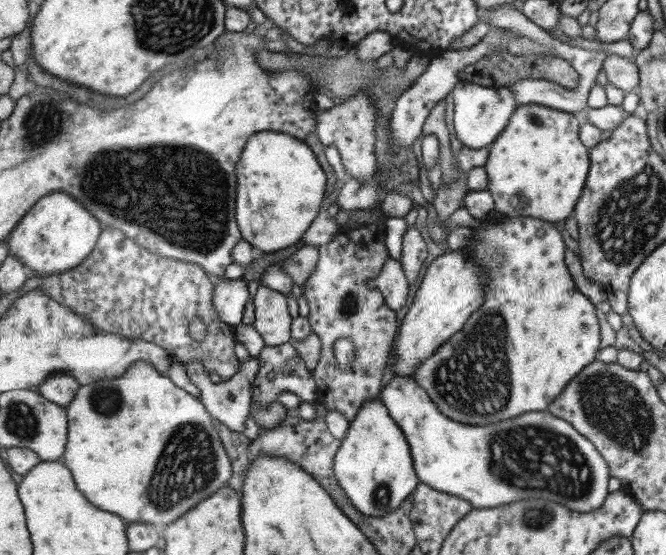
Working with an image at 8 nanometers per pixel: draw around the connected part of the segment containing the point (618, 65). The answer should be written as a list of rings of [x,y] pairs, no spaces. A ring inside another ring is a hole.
[[[607,56],[603,69],[607,73],[609,82],[624,93],[639,89],[640,70],[636,59],[623,58],[623,56]]]

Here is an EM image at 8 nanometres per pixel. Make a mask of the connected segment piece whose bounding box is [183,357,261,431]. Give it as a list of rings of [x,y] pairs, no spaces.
[[[258,357],[249,358],[241,363],[241,369],[237,371],[235,376],[226,381],[221,381],[219,384],[212,383],[209,379],[209,372],[205,370],[203,361],[199,359],[191,359],[191,361],[183,364],[185,373],[200,393],[199,399],[203,402],[203,406],[207,407],[207,412],[211,414],[214,420],[219,420],[227,424],[228,428],[235,431],[245,430],[245,420],[251,416],[251,400],[252,400],[252,385],[255,377],[261,369],[261,362]]]

